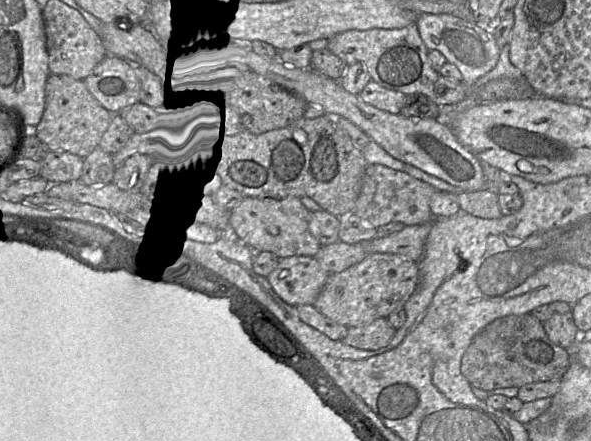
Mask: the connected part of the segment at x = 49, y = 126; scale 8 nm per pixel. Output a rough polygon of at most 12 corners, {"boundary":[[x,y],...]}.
{"boundary":[[50,74],[35,133],[85,158],[113,116],[84,80]]}

